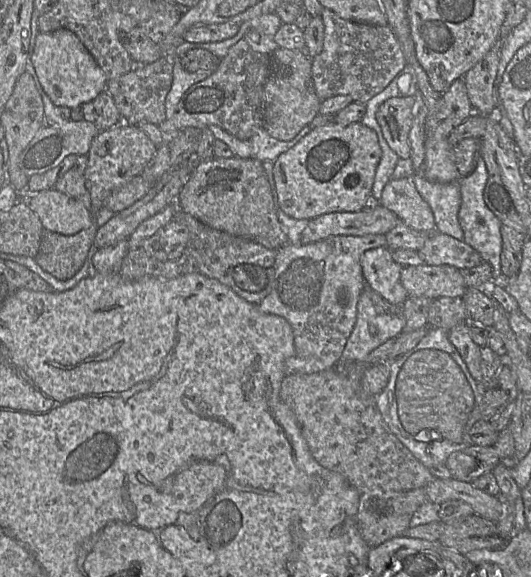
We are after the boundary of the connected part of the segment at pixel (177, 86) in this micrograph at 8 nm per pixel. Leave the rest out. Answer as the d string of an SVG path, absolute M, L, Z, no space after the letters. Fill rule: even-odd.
M174 54L173 82L166 97L166 119L173 117L179 101L189 88L205 80L213 72L211 70L188 72L181 65L180 57Z

